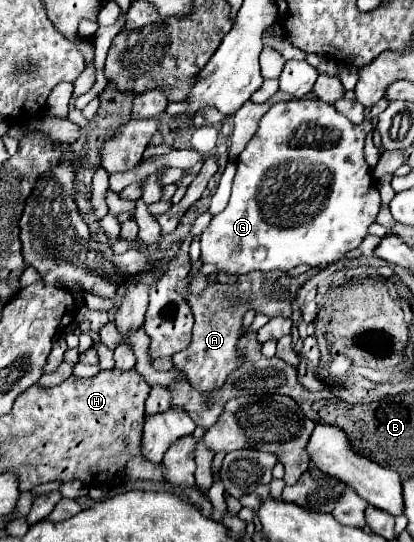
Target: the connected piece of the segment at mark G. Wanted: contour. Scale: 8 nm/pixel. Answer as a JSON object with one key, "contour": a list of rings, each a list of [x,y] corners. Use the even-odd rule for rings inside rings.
{"contour":[[[293,99],[293,101],[279,101],[275,103],[259,121],[259,129],[253,135],[253,139],[249,141],[249,145],[245,147],[245,151],[239,155],[237,159],[237,175],[233,181],[233,191],[231,191],[231,199],[229,205],[225,207],[223,213],[215,215],[209,223],[209,227],[203,231],[201,235],[201,259],[203,263],[213,263],[217,265],[217,269],[227,271],[229,275],[243,275],[249,271],[289,271],[297,265],[311,265],[311,267],[321,267],[327,263],[335,263],[337,259],[341,259],[347,251],[357,249],[359,243],[367,237],[367,227],[371,223],[375,223],[375,217],[379,213],[379,189],[377,183],[373,181],[373,177],[369,175],[369,165],[363,157],[363,147],[365,147],[365,137],[371,131],[371,123],[363,121],[361,125],[353,125],[349,123],[349,119],[345,119],[341,113],[335,111],[333,105],[323,103],[321,99]]]}

